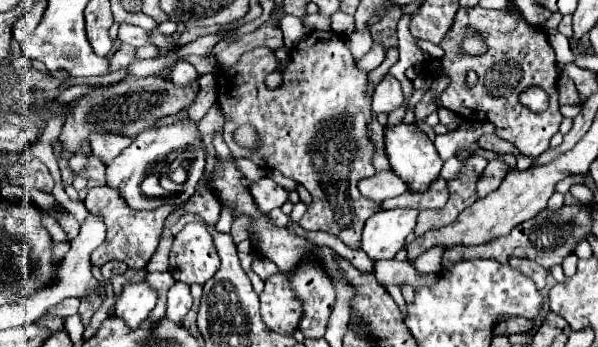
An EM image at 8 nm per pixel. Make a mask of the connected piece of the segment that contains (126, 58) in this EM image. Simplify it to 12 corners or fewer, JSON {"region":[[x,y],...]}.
{"region":[[123,44],[110,60],[109,73],[126,68],[136,49]]}

